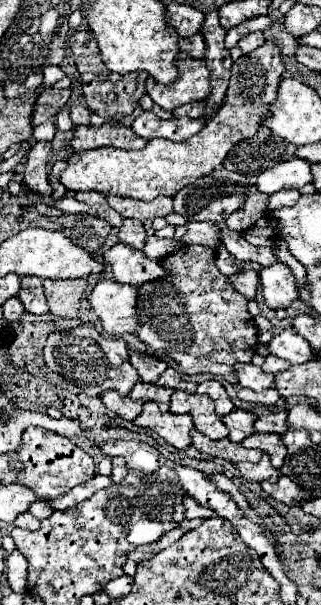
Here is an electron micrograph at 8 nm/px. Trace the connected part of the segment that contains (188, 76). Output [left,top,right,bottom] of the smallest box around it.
[147,51,211,110]

